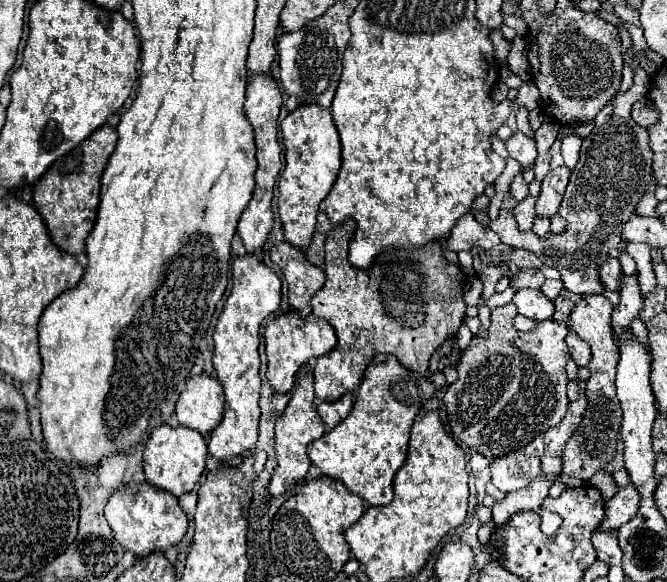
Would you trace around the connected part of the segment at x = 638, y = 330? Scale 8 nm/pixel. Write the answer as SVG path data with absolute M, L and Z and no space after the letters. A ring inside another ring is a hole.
M638 315L636 319L632 319L632 331L634 331L636 339L638 339L642 345L646 345L646 349L650 349L648 343L646 343L646 327L644 327L644 321L642 321L640 315Z

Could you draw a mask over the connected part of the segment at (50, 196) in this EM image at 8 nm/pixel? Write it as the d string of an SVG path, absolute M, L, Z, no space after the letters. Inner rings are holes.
M106 125L106 129L96 129L76 149L54 161L34 187L36 211L42 215L56 247L60 247L64 253L78 255L84 251L84 241L92 229L92 223L96 221L96 209L100 201L100 175L116 147L116 139L116 129L110 129L110 125Z

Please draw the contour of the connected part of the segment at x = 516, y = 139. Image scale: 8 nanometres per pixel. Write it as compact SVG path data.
M516 131L508 141L506 141L506 147L508 147L508 155L516 161L520 161L524 167L532 165L536 161L536 143L532 137L524 135L522 131Z

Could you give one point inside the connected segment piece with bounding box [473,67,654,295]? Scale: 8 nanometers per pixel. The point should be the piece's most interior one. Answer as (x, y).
(615, 167)

